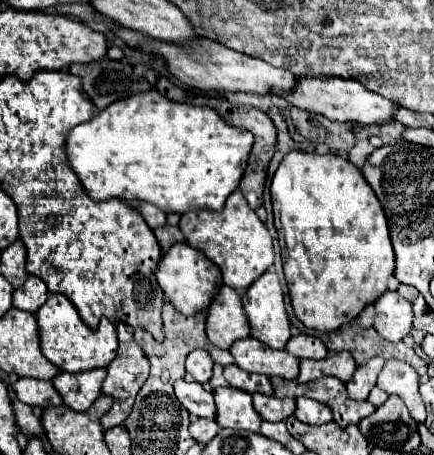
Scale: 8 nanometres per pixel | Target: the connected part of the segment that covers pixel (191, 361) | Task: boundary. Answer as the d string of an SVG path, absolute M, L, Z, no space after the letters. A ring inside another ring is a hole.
M194 350L186 358L186 374L200 384L206 384L212 378L212 366L214 362L206 350Z

